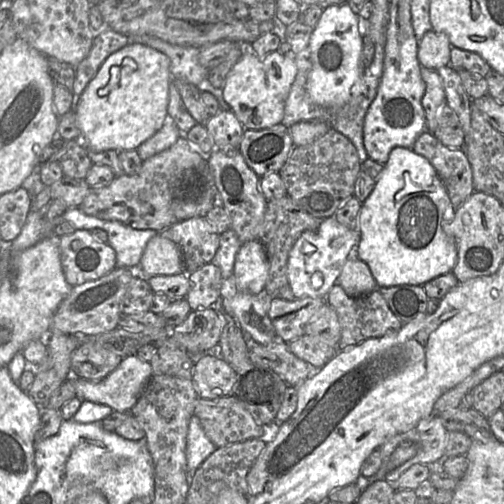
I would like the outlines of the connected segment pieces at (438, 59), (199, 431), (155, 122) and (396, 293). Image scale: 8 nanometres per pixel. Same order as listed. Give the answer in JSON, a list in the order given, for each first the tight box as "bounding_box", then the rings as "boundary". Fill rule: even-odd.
[{"bounding_box":[418,31,452,70],"boundary":[[[428,31],[418,43],[418,59],[421,66],[437,70],[450,62],[452,45],[444,32]]]},{"bounding_box":[186,415,217,486],"boundary":[[[193,415],[188,425],[186,445],[188,486],[193,473],[216,448],[217,447],[206,436],[200,419]]]},{"bounding_box":[76,43,172,151],"boundary":[[[129,43],[107,57],[83,91],[76,109],[81,140],[86,148],[94,151],[136,150],[151,138],[161,129],[168,115],[169,86],[172,79],[169,57],[147,45]]]},{"bounding_box":[377,285,429,323],"boundary":[[[397,285],[391,287],[377,287],[383,295],[391,311],[403,323],[411,322],[426,314],[429,301],[423,286]]]}]

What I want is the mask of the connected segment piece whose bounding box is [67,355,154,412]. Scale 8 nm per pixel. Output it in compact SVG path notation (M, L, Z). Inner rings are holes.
M130 355L106 378L99 381L69 377L77 398L101 403L120 412L129 411L137 402L146 384L154 375L149 362Z

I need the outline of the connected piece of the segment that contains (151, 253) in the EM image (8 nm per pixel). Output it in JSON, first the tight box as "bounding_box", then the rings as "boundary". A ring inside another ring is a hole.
{"bounding_box":[136,233,184,278],"boundary":[[[158,233],[147,243],[136,271],[145,278],[184,273],[181,251],[172,240]]]}

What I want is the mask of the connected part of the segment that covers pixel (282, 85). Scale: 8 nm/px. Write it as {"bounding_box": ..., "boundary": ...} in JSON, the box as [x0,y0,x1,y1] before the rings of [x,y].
{"bounding_box":[223,51,297,130],"boundary":[[[247,51],[227,75],[223,98],[245,129],[263,130],[282,124],[286,100],[297,75],[294,58],[278,51],[258,55]]]}

